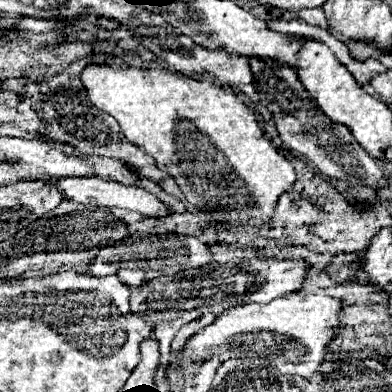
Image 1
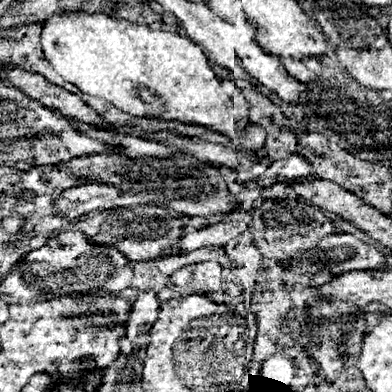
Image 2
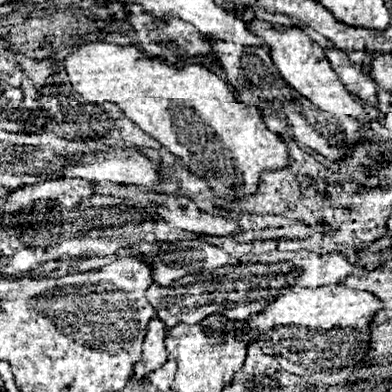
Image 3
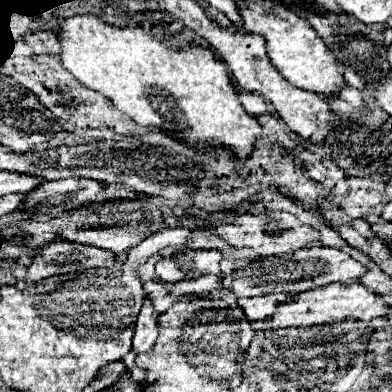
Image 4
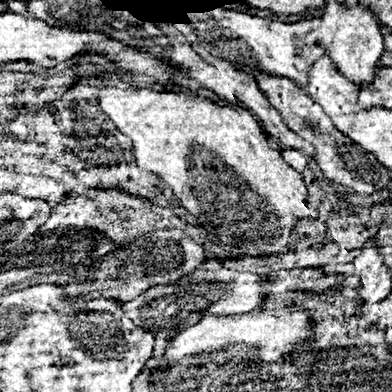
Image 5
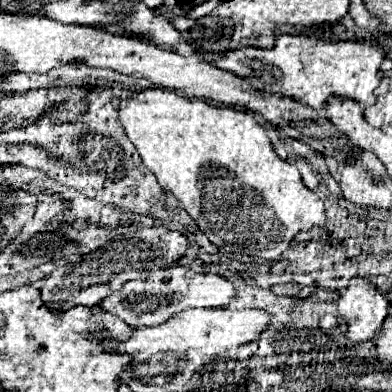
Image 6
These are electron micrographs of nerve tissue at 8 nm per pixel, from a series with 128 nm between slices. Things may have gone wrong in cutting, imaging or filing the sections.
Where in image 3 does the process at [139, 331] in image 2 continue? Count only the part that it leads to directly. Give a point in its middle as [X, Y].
[155, 356]

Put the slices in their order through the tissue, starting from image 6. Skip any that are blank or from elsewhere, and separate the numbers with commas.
6, 5, 1, 3, 4, 2

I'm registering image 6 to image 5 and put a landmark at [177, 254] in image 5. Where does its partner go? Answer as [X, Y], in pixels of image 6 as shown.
[172, 248]

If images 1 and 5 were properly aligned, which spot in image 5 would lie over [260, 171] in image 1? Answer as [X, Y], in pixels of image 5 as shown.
[265, 177]

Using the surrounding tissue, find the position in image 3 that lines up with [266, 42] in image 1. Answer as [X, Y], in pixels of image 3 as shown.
[257, 42]

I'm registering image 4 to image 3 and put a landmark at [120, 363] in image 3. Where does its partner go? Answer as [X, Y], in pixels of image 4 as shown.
[111, 363]

